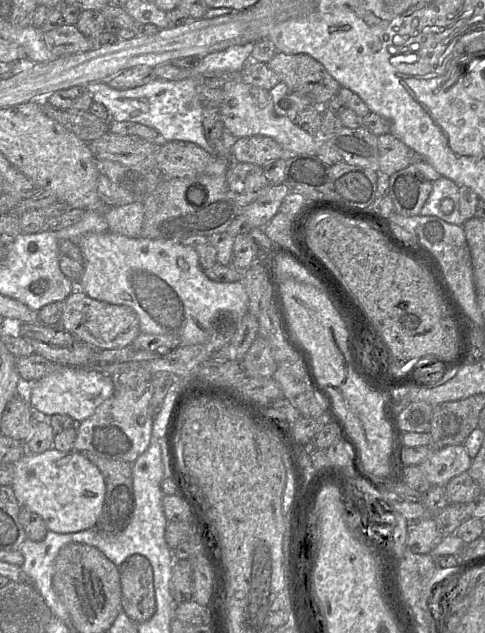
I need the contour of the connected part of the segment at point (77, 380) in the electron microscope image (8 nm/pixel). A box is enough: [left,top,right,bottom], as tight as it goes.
[24,366,116,423]

